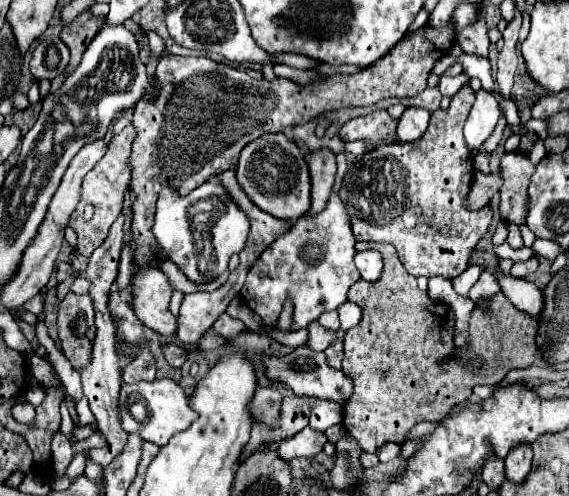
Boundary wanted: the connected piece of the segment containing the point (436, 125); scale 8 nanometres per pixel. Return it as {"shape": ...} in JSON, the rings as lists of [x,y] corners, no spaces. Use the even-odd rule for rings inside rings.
{"shape":[[[464,85],[452,97],[448,111],[438,109],[432,113],[424,137],[412,143],[380,145],[360,155],[338,191],[348,205],[354,237],[376,237],[376,241],[392,243],[402,265],[414,277],[458,277],[468,267],[470,251],[492,223],[488,205],[482,211],[468,211],[464,207],[474,165],[462,127],[472,101],[474,91],[470,85]]]}

